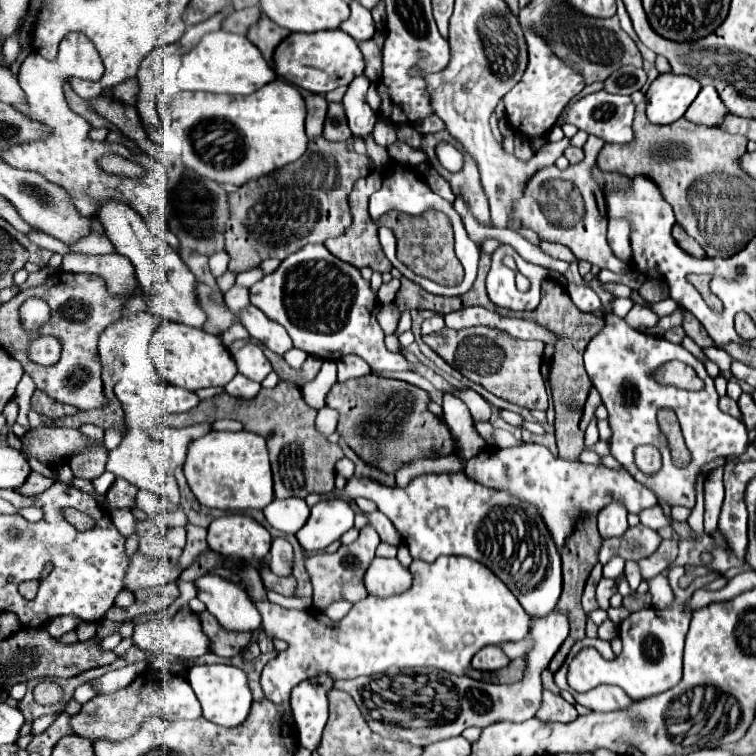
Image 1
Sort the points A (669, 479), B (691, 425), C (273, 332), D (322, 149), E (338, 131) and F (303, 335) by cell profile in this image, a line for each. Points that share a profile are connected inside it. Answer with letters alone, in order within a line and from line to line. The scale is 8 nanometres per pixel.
A B
C
D
E
F

